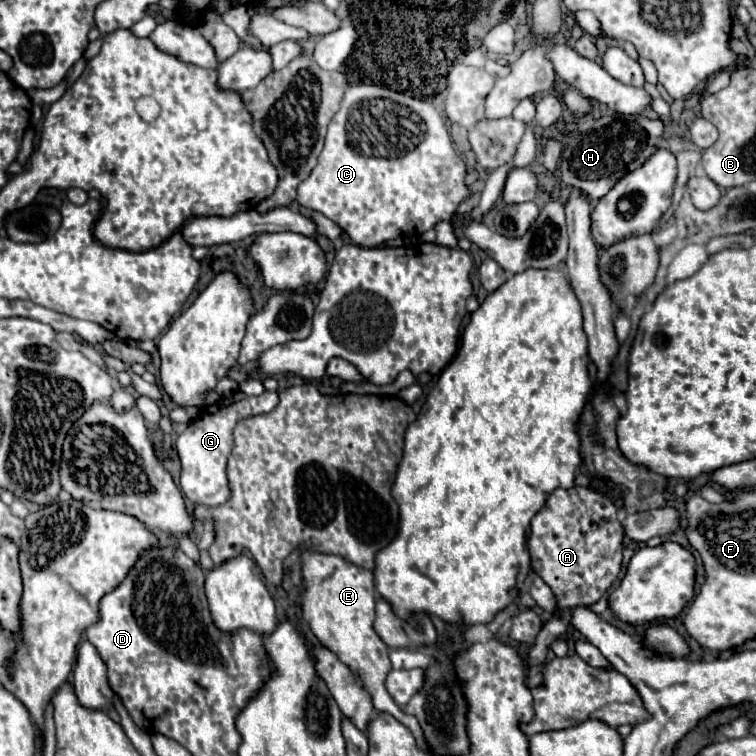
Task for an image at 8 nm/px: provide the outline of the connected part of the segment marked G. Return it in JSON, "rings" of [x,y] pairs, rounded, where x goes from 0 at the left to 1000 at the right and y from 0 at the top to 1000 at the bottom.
{"rings":[[[349,517],[341,525],[312,522],[312,528],[299,528],[270,538],[249,562],[249,567],[233,581],[233,597],[241,612],[238,647],[254,668],[288,671],[304,660],[304,642],[299,628],[299,612],[310,594],[310,565],[315,557],[357,546],[368,536],[368,520]]]}

